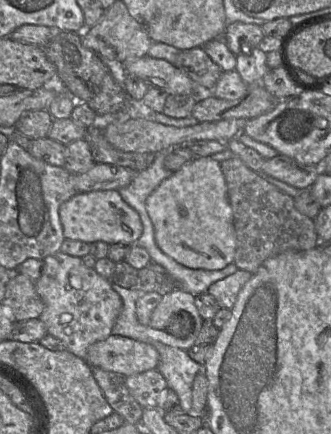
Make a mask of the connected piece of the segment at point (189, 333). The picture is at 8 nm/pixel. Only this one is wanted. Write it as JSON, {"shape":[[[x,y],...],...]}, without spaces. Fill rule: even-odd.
{"shape":[[[180,289],[172,290],[164,295],[156,291],[146,292],[136,303],[138,321],[148,326],[145,334],[154,341],[188,350],[193,346],[204,321],[195,305],[195,297]]]}

